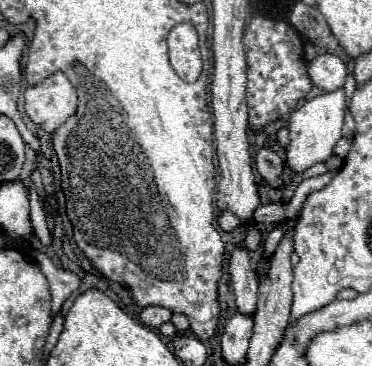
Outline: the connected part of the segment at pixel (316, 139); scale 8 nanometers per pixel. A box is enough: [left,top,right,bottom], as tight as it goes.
[287,88,345,172]

